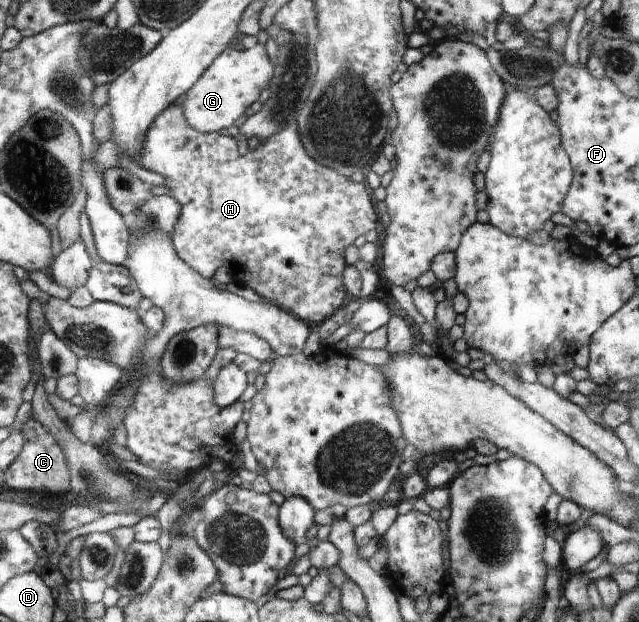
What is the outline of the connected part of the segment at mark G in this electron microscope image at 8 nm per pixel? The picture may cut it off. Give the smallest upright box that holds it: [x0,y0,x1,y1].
[182,38,275,133]

